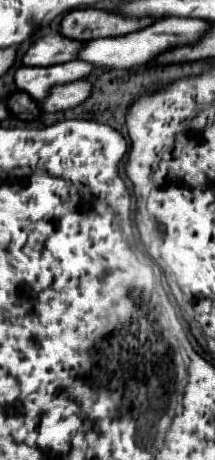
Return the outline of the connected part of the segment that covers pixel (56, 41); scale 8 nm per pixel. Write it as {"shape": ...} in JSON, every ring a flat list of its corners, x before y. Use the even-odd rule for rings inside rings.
{"shape":[[43,36,37,42,29,46,25,56,21,58,23,66,53,66,63,64,77,58,77,50,81,48,81,42,69,42,67,38,55,36]]}

